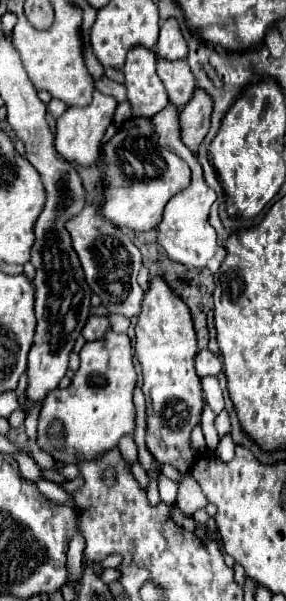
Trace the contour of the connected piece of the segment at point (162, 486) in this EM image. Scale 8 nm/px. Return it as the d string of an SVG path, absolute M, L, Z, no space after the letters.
M161 476L159 480L159 492L161 492L161 500L165 504L175 504L175 496L177 496L177 482Z

